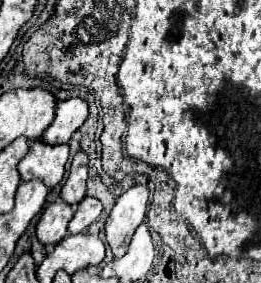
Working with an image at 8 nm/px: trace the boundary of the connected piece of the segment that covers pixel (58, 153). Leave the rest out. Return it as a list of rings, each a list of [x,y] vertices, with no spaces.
[[[37,139],[17,169],[23,181],[39,179],[47,189],[53,189],[63,179],[67,157],[69,145],[45,145]]]

